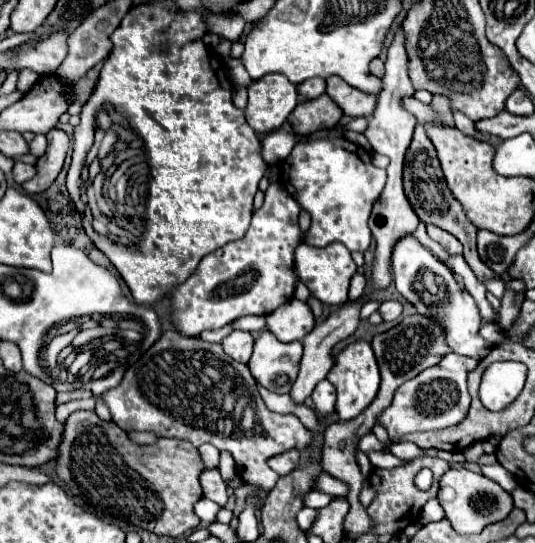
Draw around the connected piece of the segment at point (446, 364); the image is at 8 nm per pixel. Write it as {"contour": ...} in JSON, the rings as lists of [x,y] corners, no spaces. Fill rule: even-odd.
{"contour":[[[446,354],[440,364],[426,368],[416,378],[404,382],[396,390],[392,404],[376,418],[376,422],[386,428],[392,442],[412,432],[430,432],[430,430],[444,430],[450,426],[458,426],[466,418],[470,408],[466,374],[476,366],[478,360],[474,358],[460,354]]]}

